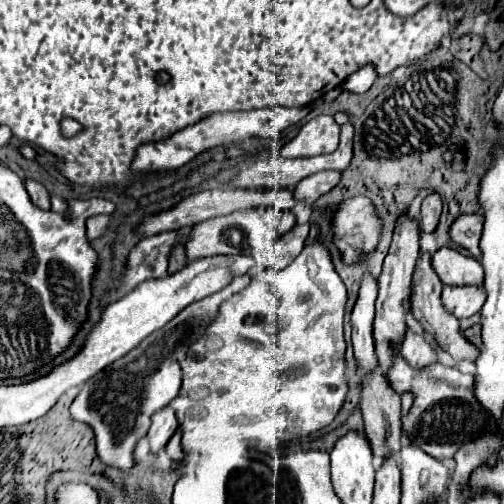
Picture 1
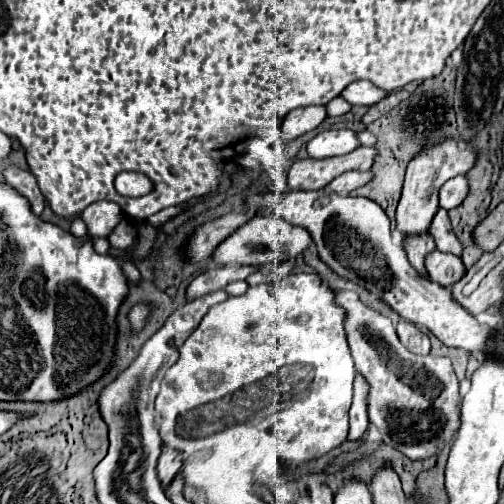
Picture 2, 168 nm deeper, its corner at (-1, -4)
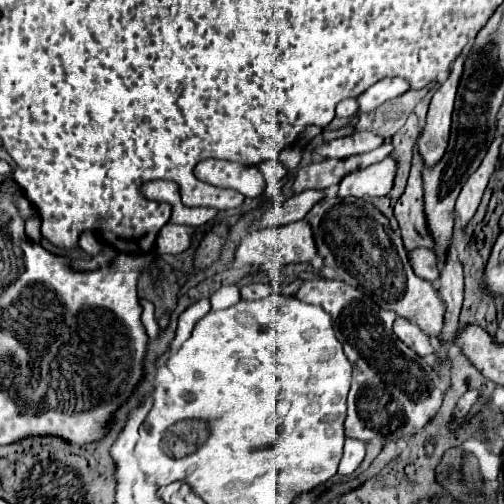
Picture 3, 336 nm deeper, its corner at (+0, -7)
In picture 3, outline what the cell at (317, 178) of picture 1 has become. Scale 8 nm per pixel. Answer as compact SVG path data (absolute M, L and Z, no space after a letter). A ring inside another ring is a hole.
M385 159L381 163L375 163L373 167L365 167L361 171L349 173L339 183L339 197L377 197L387 195L389 187L393 185L395 175L395 163L393 159Z

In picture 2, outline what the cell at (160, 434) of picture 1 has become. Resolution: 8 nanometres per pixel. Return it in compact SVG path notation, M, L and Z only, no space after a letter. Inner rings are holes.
M162 448L160 460L158 460L158 478L164 486L168 486L182 470L182 460L178 456L178 452Z

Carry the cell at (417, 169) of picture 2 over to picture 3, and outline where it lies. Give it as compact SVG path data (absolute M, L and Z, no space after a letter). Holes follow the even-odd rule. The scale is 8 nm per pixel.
M459 57L455 61L451 75L435 91L435 95L431 99L429 113L427 113L427 125L421 131L419 141L417 141L419 155L421 155L423 165L427 169L435 167L441 161L441 157L445 155L445 147L447 147L447 141L450 137L453 101L455 101L457 83L461 79L461 71L463 71L463 57Z

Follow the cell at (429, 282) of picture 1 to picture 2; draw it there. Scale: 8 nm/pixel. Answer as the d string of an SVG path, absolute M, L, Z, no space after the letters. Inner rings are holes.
M424 232L424 234L418 234L418 236L404 236L404 250L408 252L408 260L422 276L426 276L424 258L434 248L436 246L434 246L434 238L430 236L430 232Z

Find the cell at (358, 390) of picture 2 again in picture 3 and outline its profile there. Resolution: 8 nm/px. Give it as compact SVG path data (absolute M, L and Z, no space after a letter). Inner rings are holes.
M345 437L345 449L339 463L339 475L351 475L363 461L363 457L365 457L365 443L361 443L359 439Z

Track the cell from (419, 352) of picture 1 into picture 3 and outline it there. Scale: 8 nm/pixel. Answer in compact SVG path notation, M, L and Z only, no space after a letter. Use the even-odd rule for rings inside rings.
M397 317L393 323L393 333L405 343L409 345L413 351L417 351L417 355L425 357L429 353L433 353L433 347L429 343L429 335L425 335L415 323L409 323L407 319Z

